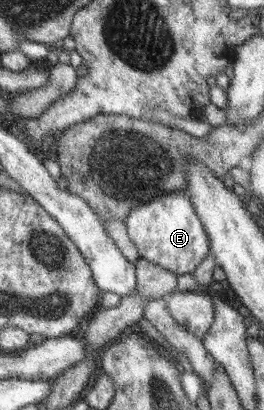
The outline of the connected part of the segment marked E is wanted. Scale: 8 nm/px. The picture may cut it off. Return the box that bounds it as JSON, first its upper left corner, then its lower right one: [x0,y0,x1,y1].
[124,191,209,275]

